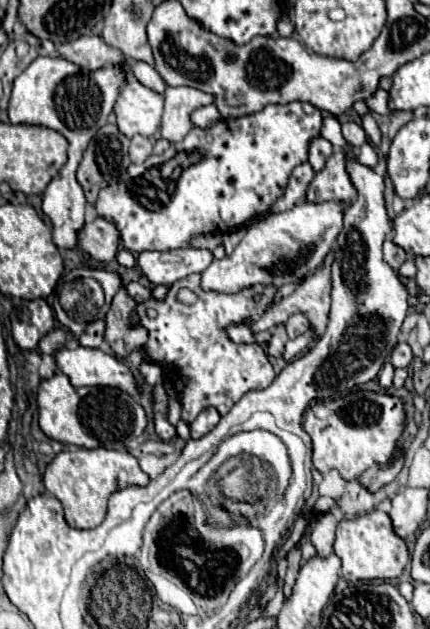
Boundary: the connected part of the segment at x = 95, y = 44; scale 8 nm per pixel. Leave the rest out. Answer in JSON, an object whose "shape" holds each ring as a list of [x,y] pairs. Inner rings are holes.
{"shape":[[[83,35],[71,43],[61,45],[61,57],[85,69],[101,69],[107,65],[115,65],[117,69],[127,67],[127,57],[95,35]]]}

